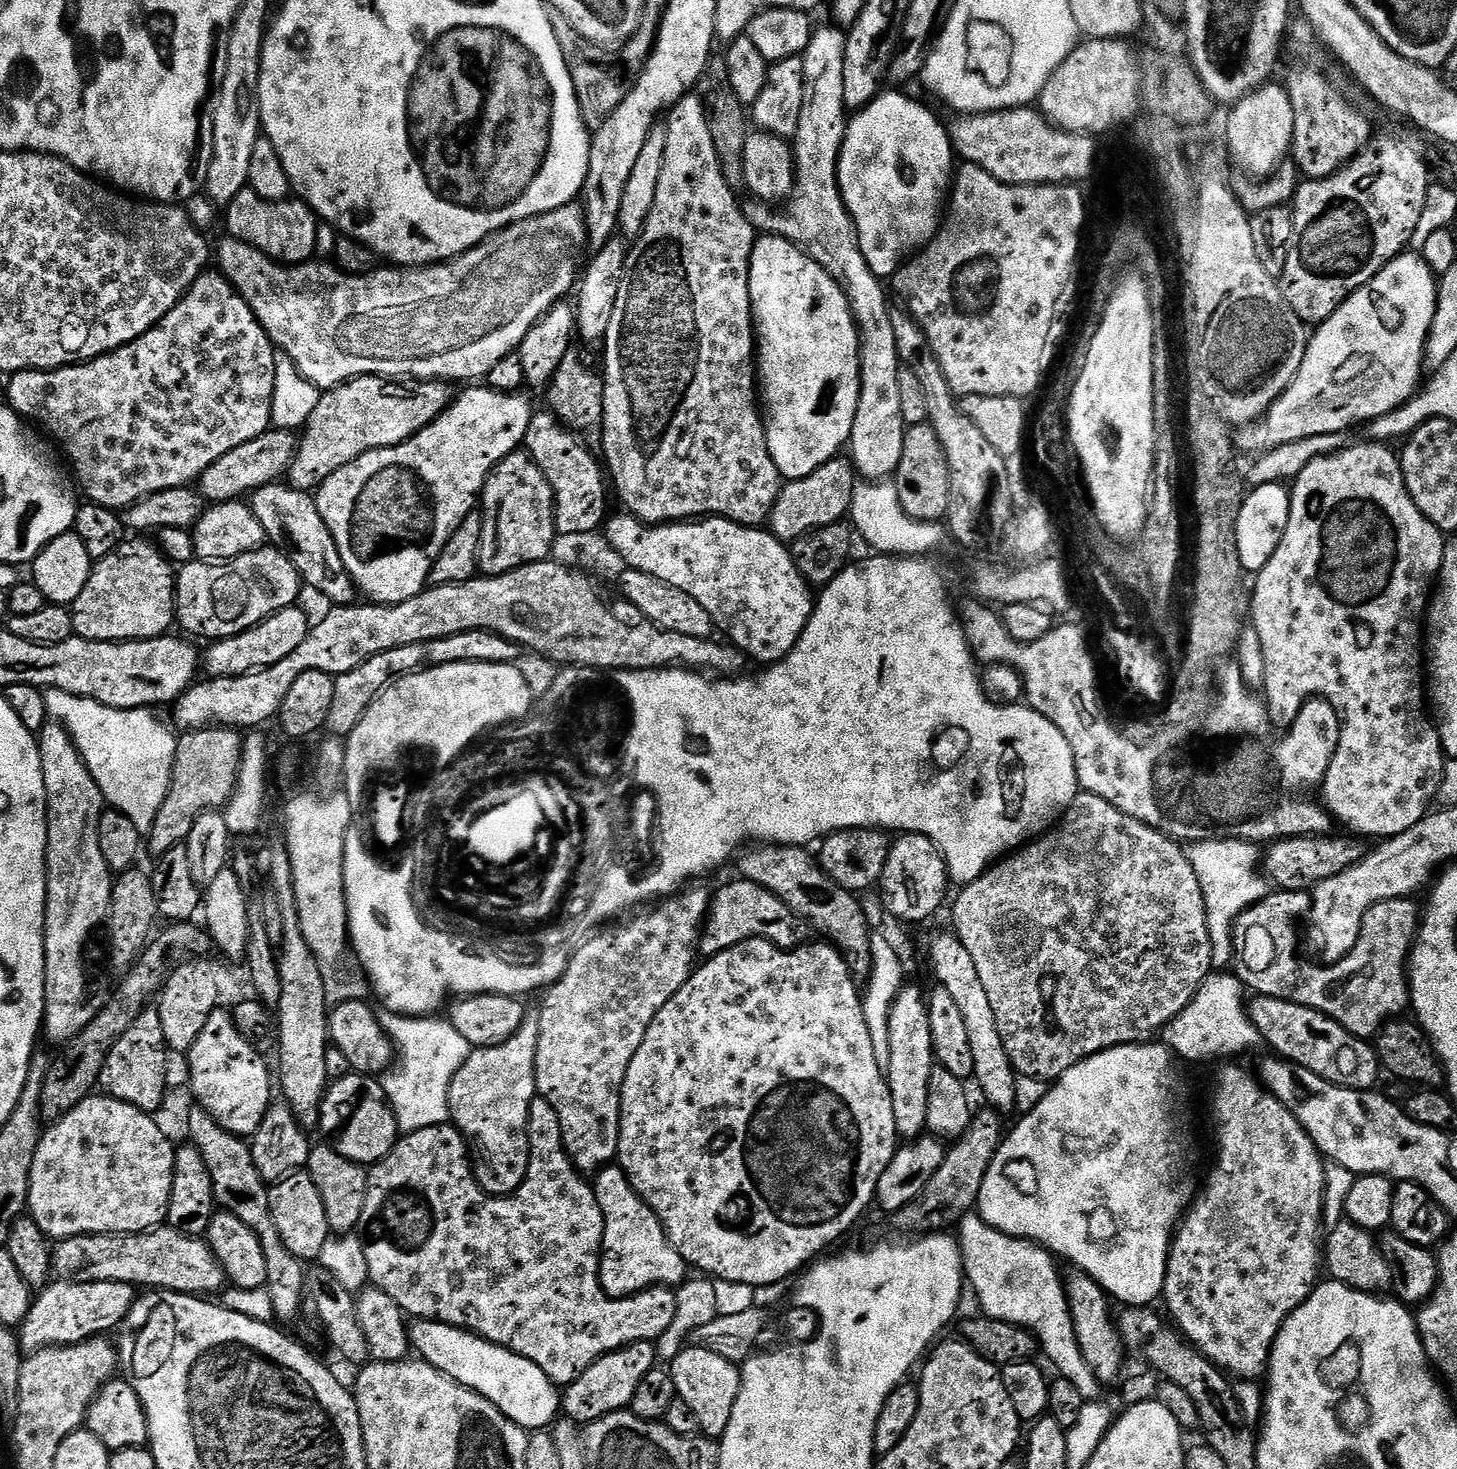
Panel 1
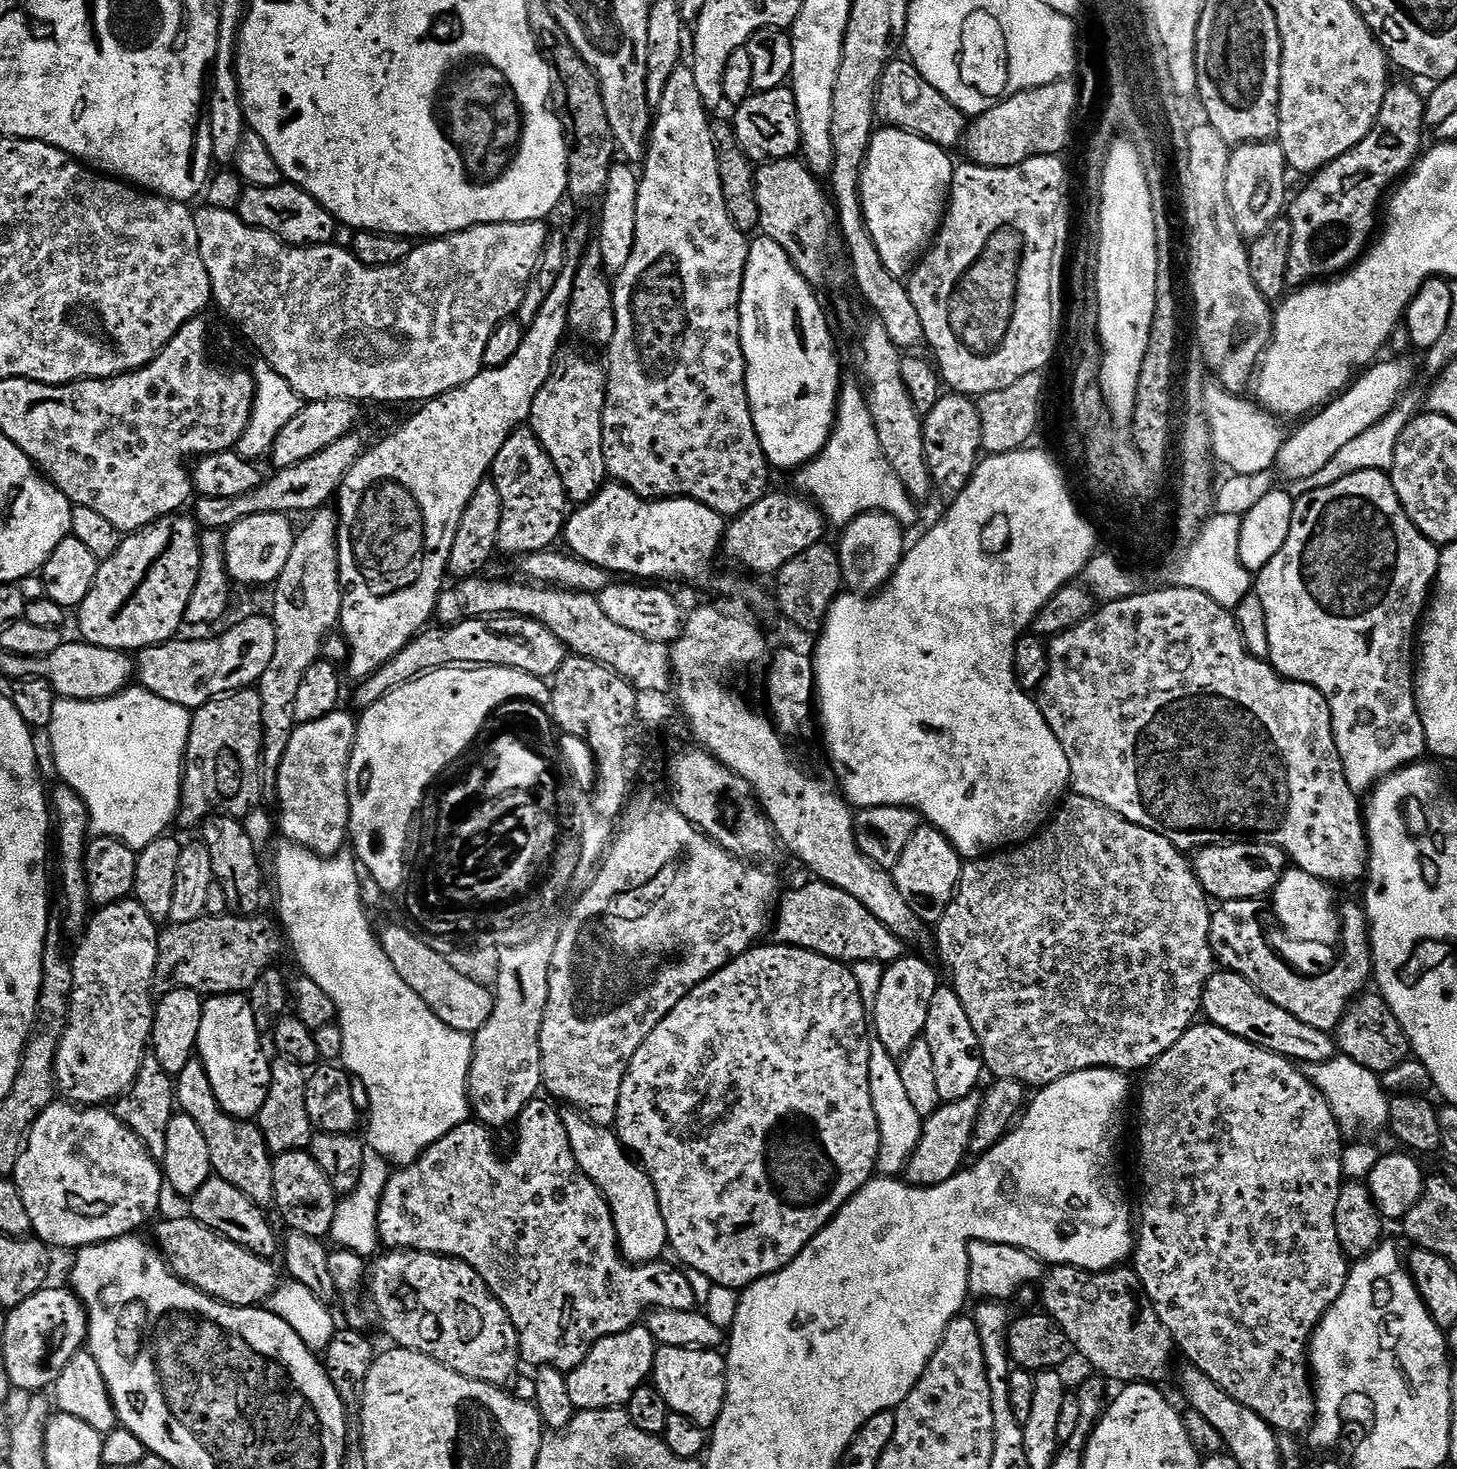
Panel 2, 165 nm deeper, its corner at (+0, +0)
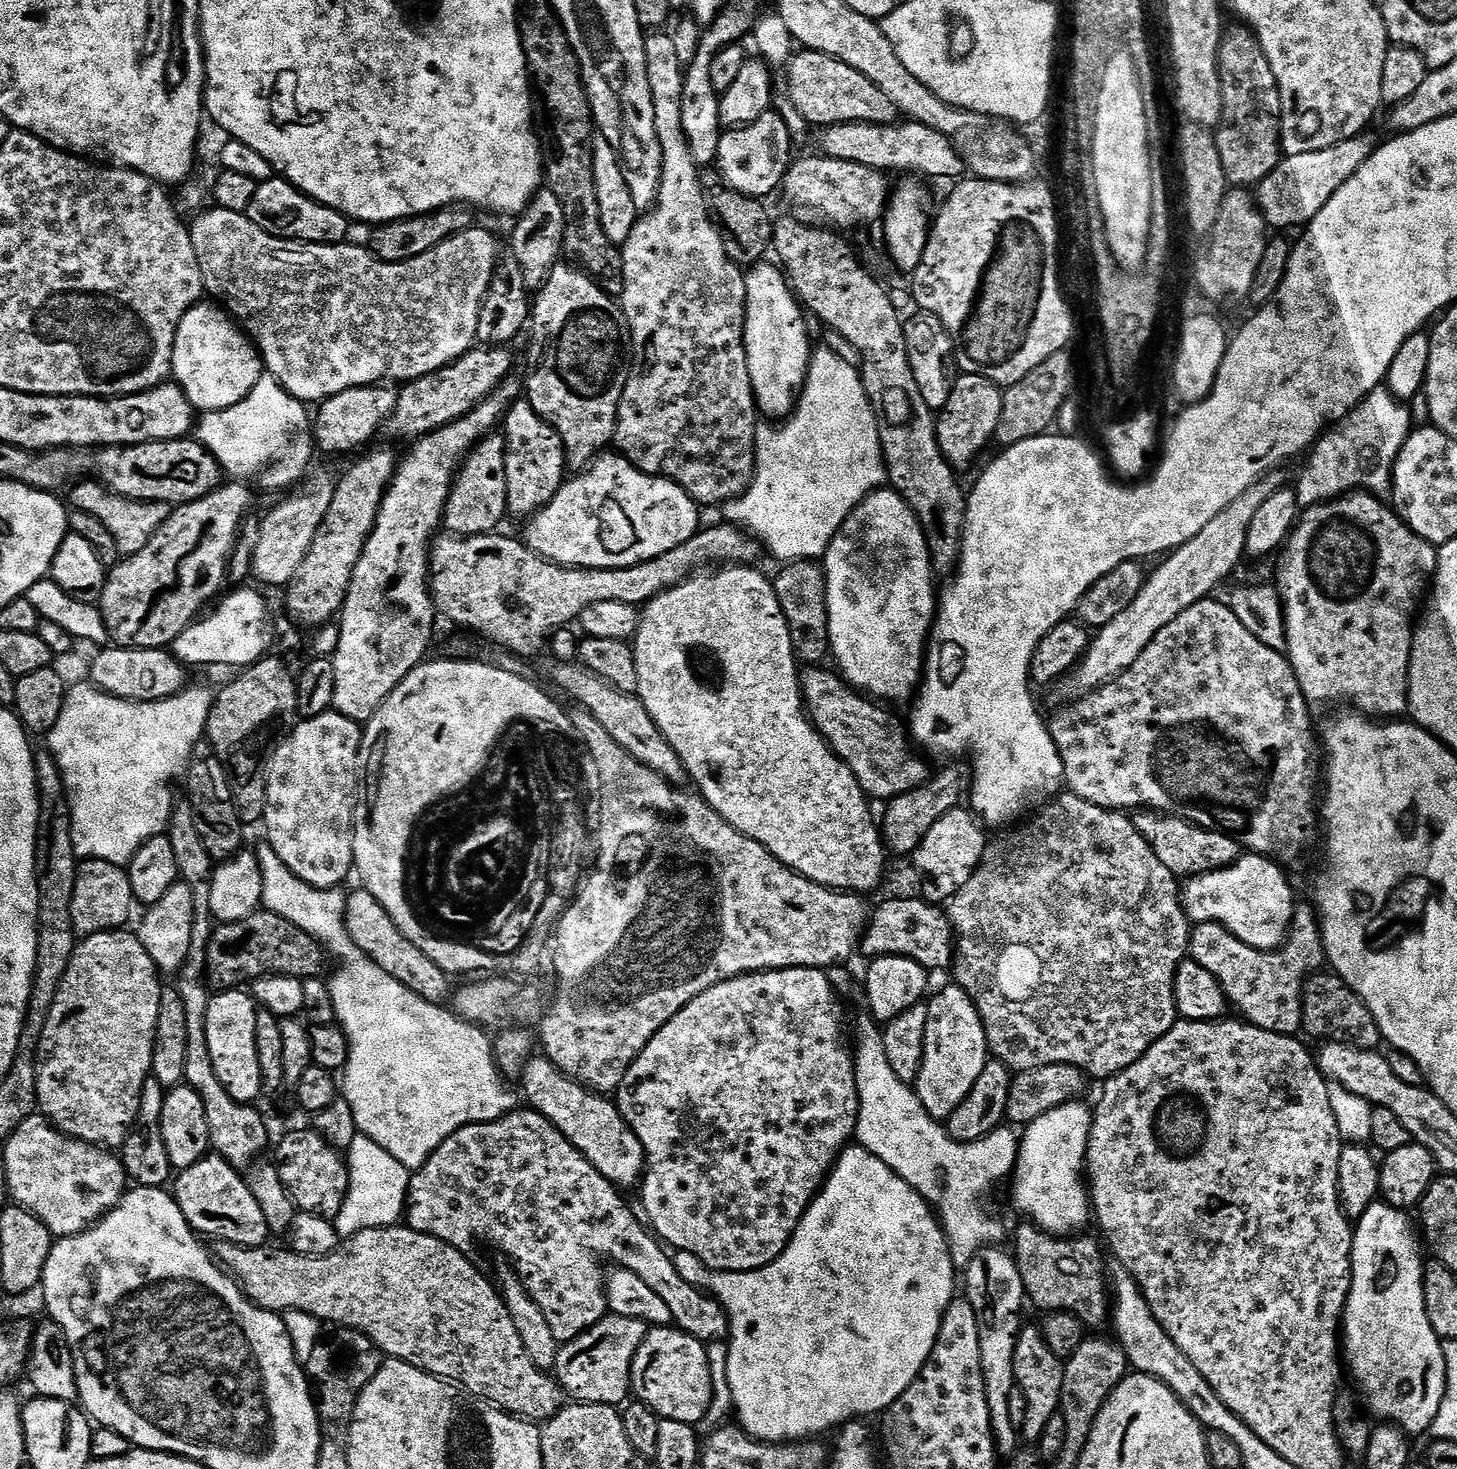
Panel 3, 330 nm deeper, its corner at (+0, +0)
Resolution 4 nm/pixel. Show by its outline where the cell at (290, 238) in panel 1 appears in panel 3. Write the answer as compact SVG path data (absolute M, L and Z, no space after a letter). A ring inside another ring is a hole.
M283 178L259 181L246 214L254 226L283 240L298 240L305 244L342 244L348 239L350 221L347 216L330 206L319 204Z

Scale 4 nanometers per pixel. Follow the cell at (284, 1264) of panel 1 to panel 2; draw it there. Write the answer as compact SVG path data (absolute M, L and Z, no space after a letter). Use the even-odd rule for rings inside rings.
M193 1058L186 1066L186 1070L182 1070L174 1077L174 1091L179 1111L194 1118L194 1122L198 1122L198 1130L202 1130L206 1138L206 1146L210 1146L213 1173L219 1179L230 1182L230 1186L242 1190L242 1194L246 1194L246 1198L253 1200L258 1207L271 1209L274 1204L272 1177L274 1156L264 1145L259 1127L222 1110L218 1098L214 1098L214 1090L210 1086L210 1078L206 1074L204 1063L198 1058Z

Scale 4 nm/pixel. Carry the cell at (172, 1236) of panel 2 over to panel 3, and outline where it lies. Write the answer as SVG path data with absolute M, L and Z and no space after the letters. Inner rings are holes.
M407 1226L371 1228L347 1237L329 1256L305 1256L287 1247L244 1248L225 1240L215 1247L215 1259L235 1278L249 1300L267 1312L305 1312L321 1322L329 1320L329 1325L358 1330L369 1336L385 1357L404 1360L431 1376L455 1382L471 1395L529 1422L547 1422L565 1407L564 1389L545 1369L530 1362L497 1285L493 1281L491 1284L465 1253L430 1234Z

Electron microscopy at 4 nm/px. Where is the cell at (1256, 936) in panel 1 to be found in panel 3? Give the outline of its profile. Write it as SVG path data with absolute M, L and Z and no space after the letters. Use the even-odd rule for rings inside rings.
M1297 903L1286 943L1271 952L1246 946L1221 924L1198 924L1190 932L1190 956L1202 970L1210 970L1218 978L1229 1005L1237 1008L1247 1023L1274 1034L1296 1036L1303 1022L1304 981L1322 960L1320 921L1311 903Z

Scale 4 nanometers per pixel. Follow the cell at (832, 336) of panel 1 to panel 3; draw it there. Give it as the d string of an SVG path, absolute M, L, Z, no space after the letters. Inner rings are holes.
M775 263L751 265L745 275L746 322L744 345L750 366L750 382L756 395L756 407L768 418L787 418L792 415L808 376L814 344L808 341L805 309L796 298L791 283Z

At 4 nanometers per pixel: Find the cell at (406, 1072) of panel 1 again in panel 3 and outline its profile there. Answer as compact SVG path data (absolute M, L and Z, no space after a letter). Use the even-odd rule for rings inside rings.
M261 844L261 848L255 849L255 854L264 882L263 907L306 930L306 934L324 945L335 959L336 956L340 959L340 973L330 980L328 989L337 1021L350 1042L346 1069L348 1081L345 1084L343 1081L342 1096L350 1102L350 1110L354 1110L357 1133L378 1142L378 1146L382 1146L386 1154L394 1154L402 1166L419 1170L438 1150L438 1146L442 1146L442 1142L446 1142L446 1138L459 1128L494 1122L508 1112L517 1111L516 1096L510 1089L504 1088L505 1081L496 1064L493 1037L485 1029L457 1016L455 1011L448 1009L447 1012L447 1007L426 1002L414 994L414 990L390 978L382 966L354 946L344 921L345 893L340 888L315 888L302 882L284 865L282 858L278 858L271 844Z

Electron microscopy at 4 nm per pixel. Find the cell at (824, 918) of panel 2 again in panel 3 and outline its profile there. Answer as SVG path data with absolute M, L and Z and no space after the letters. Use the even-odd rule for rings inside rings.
M891 898L871 913L862 932L862 952L868 958L901 956L918 962L929 970L953 967L956 955L956 937L948 913L943 907L923 898Z

